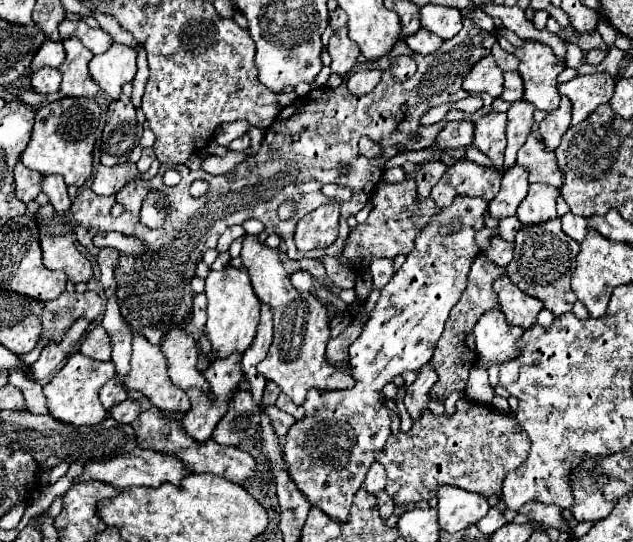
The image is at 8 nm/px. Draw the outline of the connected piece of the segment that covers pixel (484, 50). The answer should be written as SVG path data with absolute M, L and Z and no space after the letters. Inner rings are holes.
M465 23L461 33L457 33L449 41L443 41L441 49L437 51L437 57L435 55L427 55L427 57L415 55L407 47L405 41L399 41L391 49L391 53L381 59L359 61L353 67L353 71L349 71L349 75L345 75L343 79L347 81L353 73L361 69L381 69L383 77L379 85L371 93L361 95L361 97L353 97L347 91L345 81L337 89L317 87L309 95L299 97L297 101L281 109L281 113L275 117L277 123L273 123L265 131L261 149L255 155L247 157L245 167L243 167L243 173L245 173L243 177L239 177L239 167L227 175L215 177L215 175L205 173L203 169L191 171L185 165L177 165L177 171L181 173L181 183L175 187L165 187L163 173L167 165L161 165L159 175L155 175L151 181L145 183L143 179L135 179L127 183L119 193L109 195L109 197L99 197L91 189L81 191L73 199L73 205L71 205L73 217L77 221L75 235L77 235L77 241L83 247L87 247L93 255L97 255L99 251L97 247L91 245L91 237L95 235L95 231L119 231L125 235L135 235L137 239L149 245L149 251L143 257L131 257L131 255L121 253L121 259L115 271L117 299L119 299L123 317L127 319L131 331L133 333L139 331L143 337L147 337L147 341L157 345L159 335L163 335L163 327L167 327L171 319L185 321L185 315L191 311L191 301L193 301L189 283L195 275L195 263L201 261L203 253L209 247L217 245L219 235L223 235L227 227L237 225L237 223L241 225L245 219L255 217L265 225L267 235L277 233L285 241L287 255L291 259L313 257L315 249L309 253L301 253L295 247L293 231L295 231L295 223L305 213L325 203L337 203L335 199L319 195L319 189L325 183L349 183L349 189L353 191L349 209L341 209L341 217L343 215L347 217L347 215L355 215L357 211L365 207L367 199L371 199L373 187L377 187L379 183L379 179L373 179L373 161L359 155L357 151L359 139L369 137L377 145L397 147L397 153L405 149L411 151L411 149L431 147L431 143L437 137L439 127L445 121L453 121L453 115L445 115L443 121L427 125L427 127L423 127L419 119L435 105L455 103L459 99L473 95L461 87L463 79L479 59L491 53L491 47L495 41L497 37L493 33L479 31L479 27L475 27L473 23ZM395 55L411 55L417 61L417 73L409 77L407 81L393 81L389 73L389 61ZM297 133L299 133L299 139L293 143L293 137ZM339 163L347 163L351 167L347 175L339 175ZM195 179L205 179L209 183L207 197L193 199L189 195L189 185ZM149 189L161 189L171 203L171 215L161 229L149 229L141 225L139 221L141 201L145 199ZM301 197L303 197L303 205L297 205L295 217L289 221L281 221L277 215L279 205L285 201L291 201L291 203L301 201ZM115 203L125 205L125 213L121 217L111 217L109 213L111 205Z

